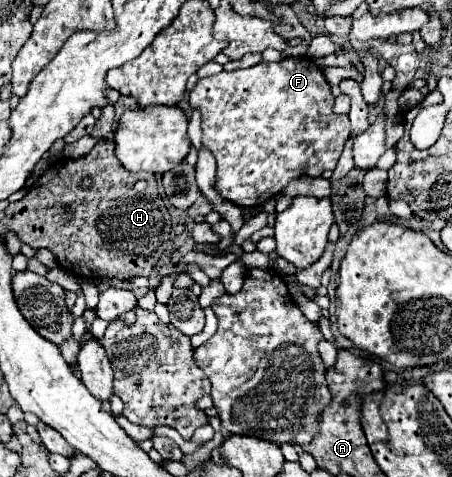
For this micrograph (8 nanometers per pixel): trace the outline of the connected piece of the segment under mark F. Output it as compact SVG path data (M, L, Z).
M308 56L202 78L190 92L190 106L202 114L202 144L218 164L216 190L240 208L260 208L294 178L334 170L352 132L348 116L332 112L330 84Z

